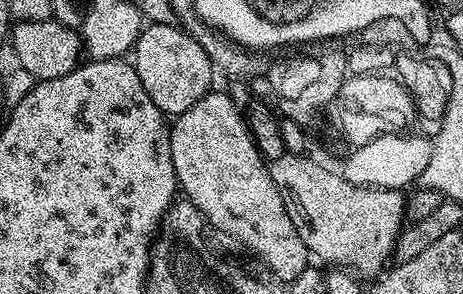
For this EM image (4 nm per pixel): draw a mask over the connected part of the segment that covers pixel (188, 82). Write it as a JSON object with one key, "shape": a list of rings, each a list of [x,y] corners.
{"shape":[[[155,22],[147,25],[134,41],[132,61],[144,84],[144,92],[152,96],[152,104],[167,116],[177,116],[188,112],[196,100],[211,93],[210,81],[216,77],[214,63],[208,60],[208,52],[196,44],[196,40],[185,29],[177,30],[177,25]]]}

